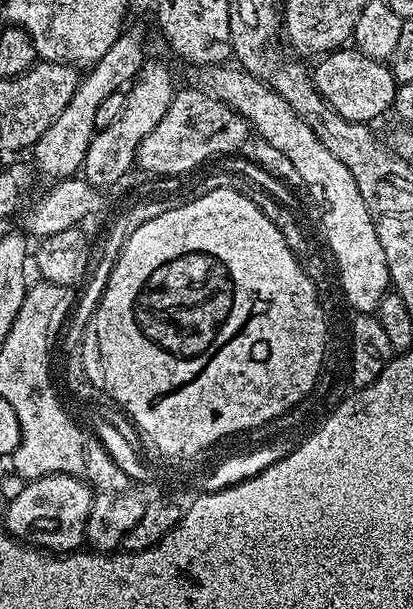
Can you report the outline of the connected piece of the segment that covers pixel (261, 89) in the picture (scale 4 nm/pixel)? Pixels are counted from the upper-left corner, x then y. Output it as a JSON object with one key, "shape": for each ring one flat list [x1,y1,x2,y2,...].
{"shape":[[228,66,203,68,199,72,199,86,247,119,259,138,290,157,294,169,298,169,302,187,320,202,320,223,324,226,328,247,336,258,336,271,340,274,345,301,353,307,353,312,375,312,384,302,384,296,389,294,392,274,388,271,386,253,382,253,382,241,378,241,370,209,366,209,366,201,362,201,362,193,358,193,350,169,346,169,346,165,342,165,342,161,318,141,314,129,310,129,290,105,286,105,277,91,239,66]]}

